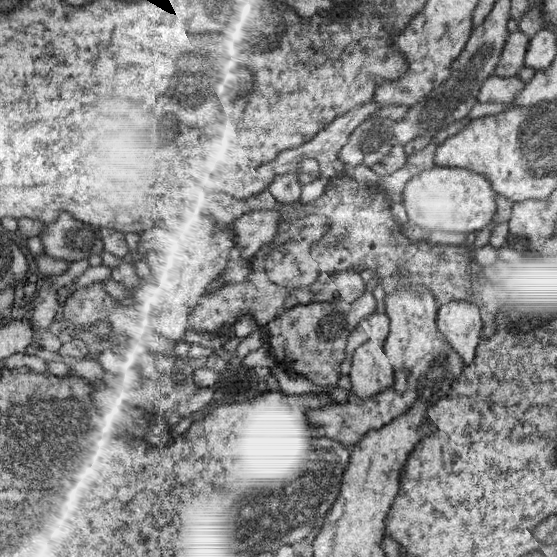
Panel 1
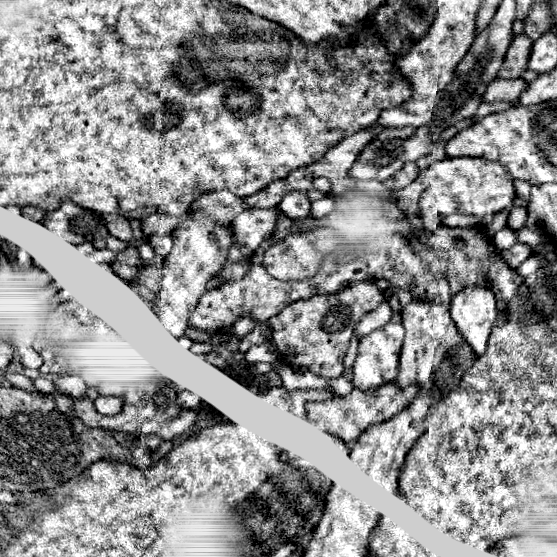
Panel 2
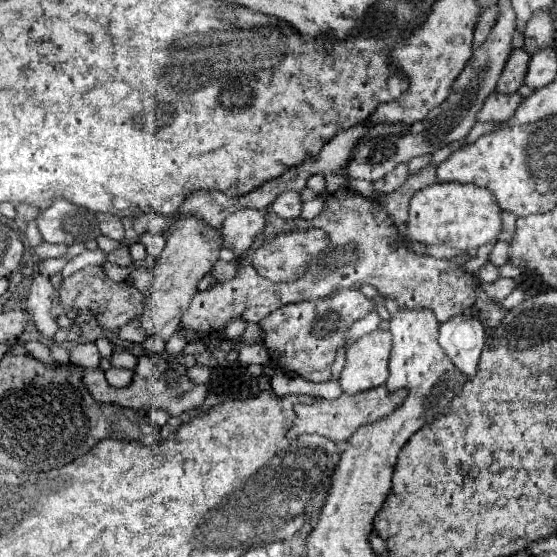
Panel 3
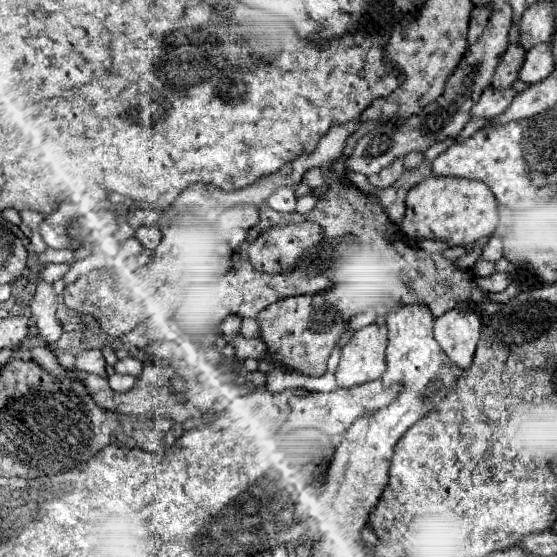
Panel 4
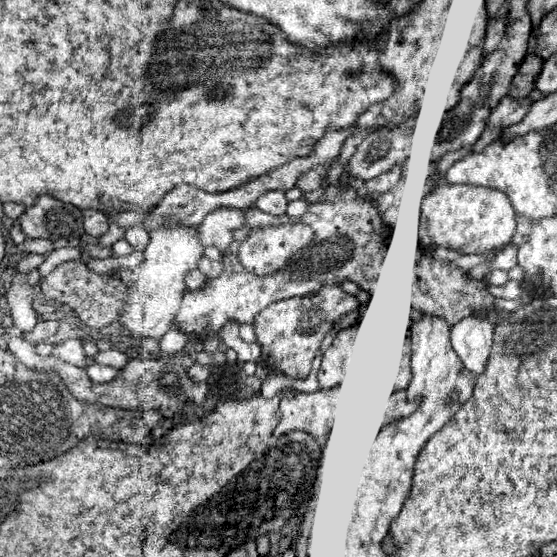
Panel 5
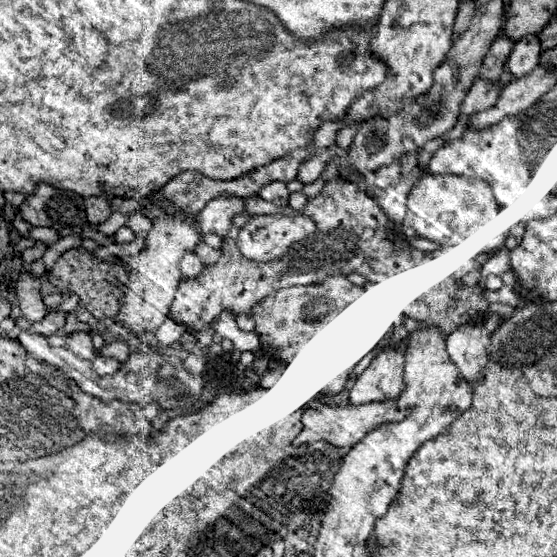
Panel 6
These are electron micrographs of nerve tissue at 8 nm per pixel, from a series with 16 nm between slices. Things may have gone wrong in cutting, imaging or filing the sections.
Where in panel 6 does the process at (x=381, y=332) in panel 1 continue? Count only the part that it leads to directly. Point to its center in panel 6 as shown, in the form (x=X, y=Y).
(x=382, y=381)

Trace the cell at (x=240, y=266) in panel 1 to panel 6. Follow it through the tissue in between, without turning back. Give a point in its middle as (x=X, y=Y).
(x=204, y=252)

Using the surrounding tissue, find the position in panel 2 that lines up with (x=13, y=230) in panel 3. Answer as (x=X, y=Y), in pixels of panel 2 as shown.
(x=4, y=254)

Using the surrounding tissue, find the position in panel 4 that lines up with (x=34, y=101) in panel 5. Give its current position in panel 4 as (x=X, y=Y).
(x=31, y=98)

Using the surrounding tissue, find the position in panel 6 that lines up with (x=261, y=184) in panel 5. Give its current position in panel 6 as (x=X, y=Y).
(x=264, y=173)

